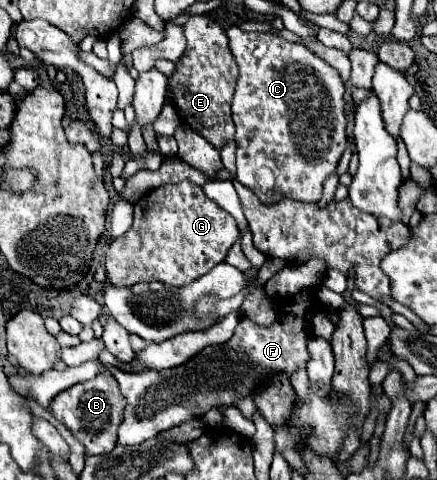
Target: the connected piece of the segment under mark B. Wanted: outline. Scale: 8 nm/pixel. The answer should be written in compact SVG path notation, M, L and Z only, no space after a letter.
M99 373L95 379L73 385L59 393L51 403L51 413L87 447L87 455L111 453L117 445L117 429L125 413L125 397L119 391L117 381L109 373Z

